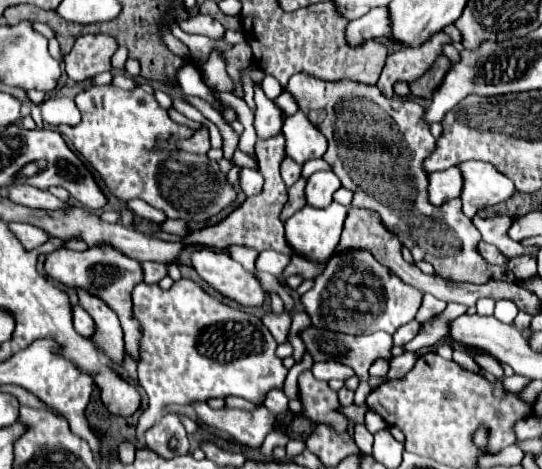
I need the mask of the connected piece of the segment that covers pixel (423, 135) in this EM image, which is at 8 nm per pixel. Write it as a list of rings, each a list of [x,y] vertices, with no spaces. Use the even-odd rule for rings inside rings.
[[[296,74],[290,78],[286,90],[290,90],[300,104],[300,110],[306,110],[306,116],[314,126],[318,126],[328,138],[328,152],[324,160],[342,180],[342,186],[354,192],[350,206],[372,210],[380,216],[380,222],[398,236],[402,246],[406,246],[414,260],[430,262],[436,274],[450,280],[464,280],[474,284],[484,284],[488,280],[506,280],[516,282],[514,274],[508,268],[492,266],[480,258],[476,244],[480,232],[474,228],[472,220],[462,214],[460,198],[448,200],[442,206],[434,206],[428,200],[428,172],[424,170],[424,160],[434,152],[436,138],[430,134],[430,126],[424,120],[424,108],[412,98],[386,98],[376,86],[360,82],[324,82],[310,78],[308,74]]]

